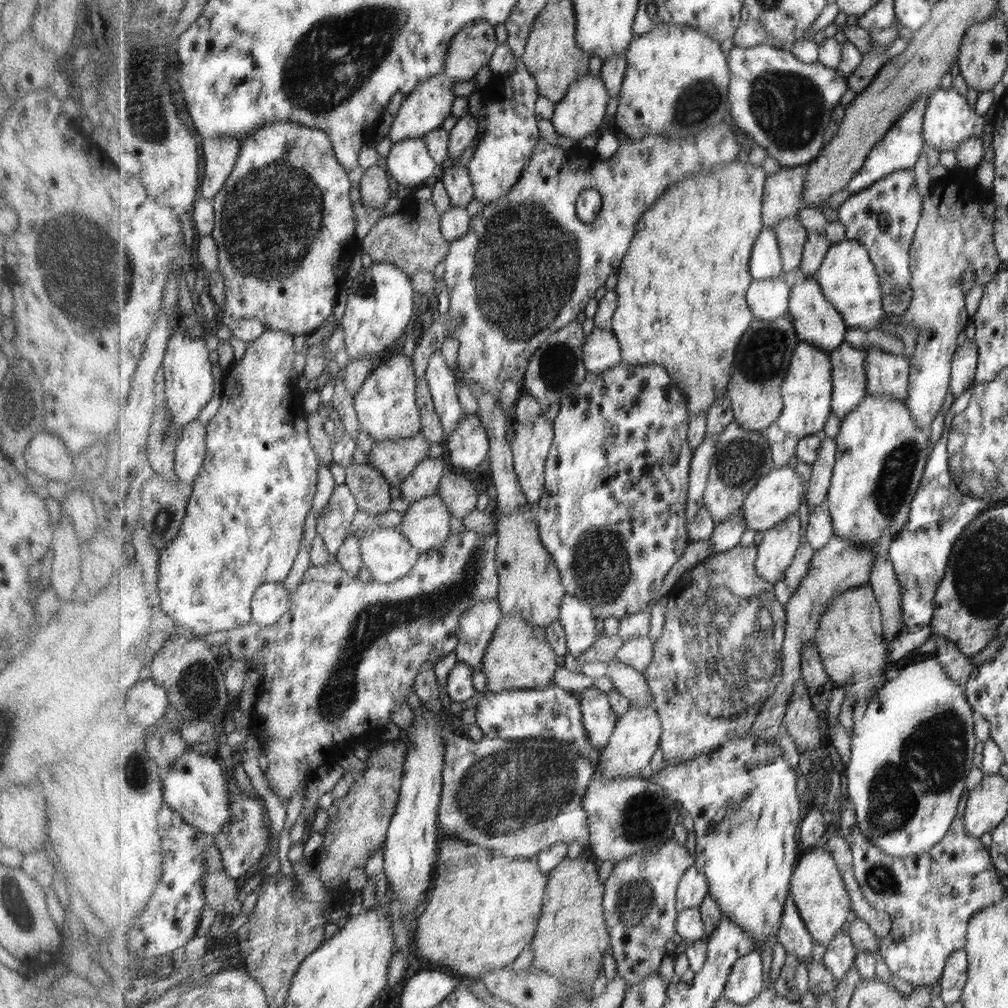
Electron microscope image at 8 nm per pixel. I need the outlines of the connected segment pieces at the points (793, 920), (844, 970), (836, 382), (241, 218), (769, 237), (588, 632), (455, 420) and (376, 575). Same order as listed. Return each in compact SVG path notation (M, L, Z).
M789 890L788 903L785 904L785 913L779 928L778 942L784 947L787 955L795 955L801 961L806 961L807 966L811 964L815 941L805 925L799 906L795 905L791 890Z
M839 934L836 940L827 947L823 964L834 973L837 984L847 976L849 970L856 966L857 954L857 948L848 935Z
M845 341L835 351L831 351L830 356L834 366L832 412L842 422L845 416L857 411L868 396L868 352L865 349L854 348Z
M293 122L267 124L241 143L240 158L236 167L219 195L212 201L217 213L217 224L210 235L215 237L217 246L219 246L218 270L224 277L224 298L226 298L224 310L221 311L222 322L220 323L232 329L244 318L256 318L266 324L269 329L283 331L293 336L315 334L333 316L335 300L337 300L337 294L343 289L345 278L347 278L347 268L353 262L353 254L362 251L362 241L356 236L356 212L350 196L351 186L354 184L349 180L349 171L336 157L329 135L304 124Z
M766 226L759 235L750 260L752 275L756 280L779 279L784 275L778 234Z
M567 593L560 610L560 624L564 628L567 652L574 657L591 648L598 633L596 616L590 604L581 597Z
M438 350L427 367L426 377L446 435L451 435L463 421L465 412L457 394L457 376L449 370L445 356Z
M401 526L379 529L368 529L361 539L361 554L364 566L370 571L372 580L389 584L407 576L417 564L422 552L407 541L407 535L401 531Z

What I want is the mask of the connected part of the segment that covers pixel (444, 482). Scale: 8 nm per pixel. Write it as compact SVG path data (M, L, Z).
M446 471L440 481L438 494L448 505L453 516L464 519L472 510L477 508L477 490L468 475L453 474Z

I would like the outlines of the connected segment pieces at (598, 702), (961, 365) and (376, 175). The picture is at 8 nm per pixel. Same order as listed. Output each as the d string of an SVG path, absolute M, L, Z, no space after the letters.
M593 687L581 693L584 725L593 746L605 748L616 731L619 717L613 710L608 693Z
M965 340L957 349L952 362L952 380L950 391L954 398L965 394L967 388L975 384L978 367L979 347L973 340Z
M369 167L360 182L361 201L367 208L381 208L395 196L391 190L388 170Z

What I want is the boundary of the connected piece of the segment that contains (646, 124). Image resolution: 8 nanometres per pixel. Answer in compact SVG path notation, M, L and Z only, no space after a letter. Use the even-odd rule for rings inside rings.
M658 24L651 32L635 37L627 52L627 72L623 88L618 94L618 108L612 122L623 137L645 138L649 134L662 134L672 138L697 136L709 126L717 126L725 120L732 104L729 87L732 72L728 55L719 42L688 26Z

